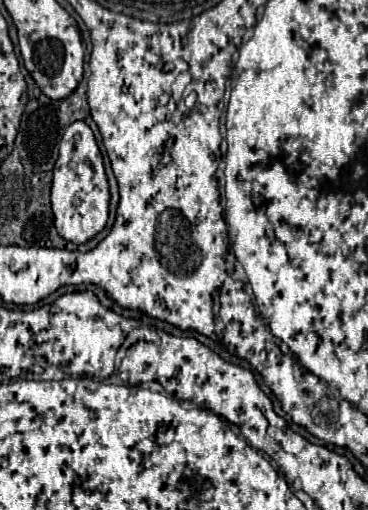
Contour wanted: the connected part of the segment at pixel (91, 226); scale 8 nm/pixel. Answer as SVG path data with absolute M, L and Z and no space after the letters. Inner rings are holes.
M86 122L70 124L60 140L60 154L54 164L50 200L54 212L54 226L58 234L68 242L84 244L106 226L108 204L110 204L108 180L104 174L102 154Z

